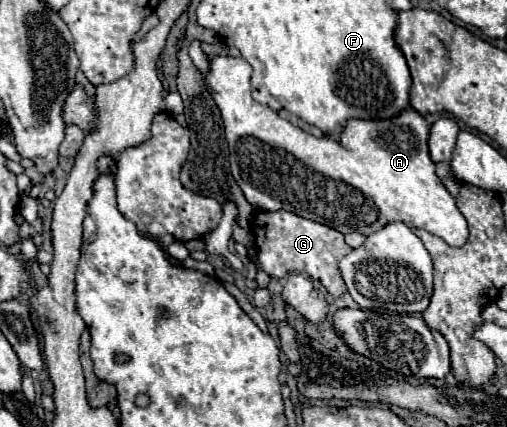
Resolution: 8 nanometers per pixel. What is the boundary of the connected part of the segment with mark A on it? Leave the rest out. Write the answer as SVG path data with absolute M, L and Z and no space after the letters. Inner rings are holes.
M213 56L213 58L209 58L209 72L207 72L203 78L205 78L205 88L213 94L213 100L215 100L215 104L217 104L219 112L221 112L223 126L225 126L225 138L227 138L227 142L229 142L229 152L233 154L233 158L237 158L237 184L241 186L247 202L249 202L255 210L259 210L259 212L267 212L267 210L269 210L269 212L271 212L271 210L273 210L273 212L275 212L275 210L287 210L287 212L293 212L293 214L297 214L297 216L301 216L301 218L307 218L307 220L325 224L325 226L329 226L329 228L333 228L333 230L337 230L337 232L341 232L341 234L349 234L349 232L371 234L371 232L379 230L381 226L385 226L385 224L389 224L389 222L403 222L403 224L407 224L407 226L417 226L417 228L423 228L423 230L427 230L427 232L443 238L449 246L463 246L463 244L465 244L465 240L467 240L467 236L469 236L467 222L465 222L463 214L457 210L453 196L447 192L447 188L441 184L441 180L439 180L437 174L435 174L435 164L433 164L433 160L431 160L431 156L429 156L429 146L427 146L429 128L431 128L431 126L429 126L429 122L427 122L417 110L405 108L405 110L401 110L397 116L387 118L387 120L359 120L359 118L351 118L351 120L347 120L347 124L345 124L339 140L333 140L333 138L329 138L329 136L317 138L317 136L313 136L313 134L309 134L309 132L299 130L297 126L293 126L289 120L281 118L281 116L279 116L275 110L271 110L269 106L261 106L259 102L253 100L253 96L251 96L251 82L249 82L249 78L251 78L251 66L249 66L249 62L245 62L243 58ZM303 164L305 164L307 168L315 170L315 176L321 174L321 176L331 178L331 180L335 180L335 182L309 180L309 172L303 170Z

